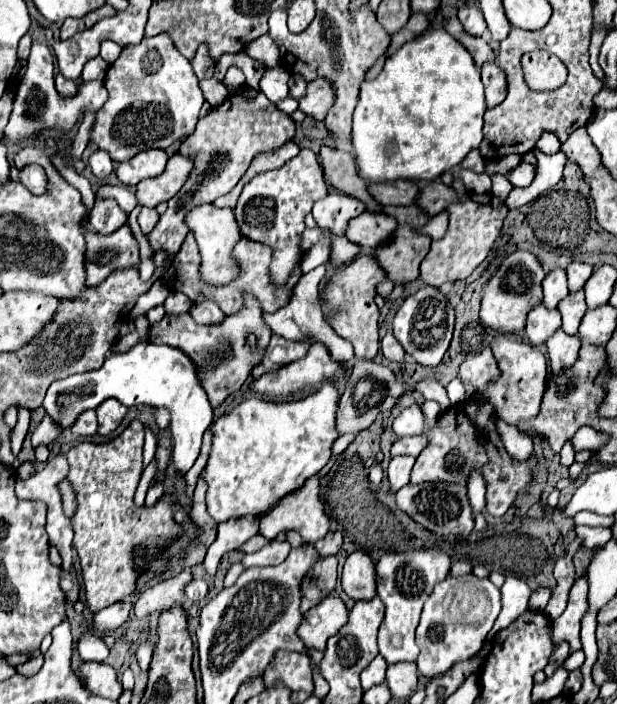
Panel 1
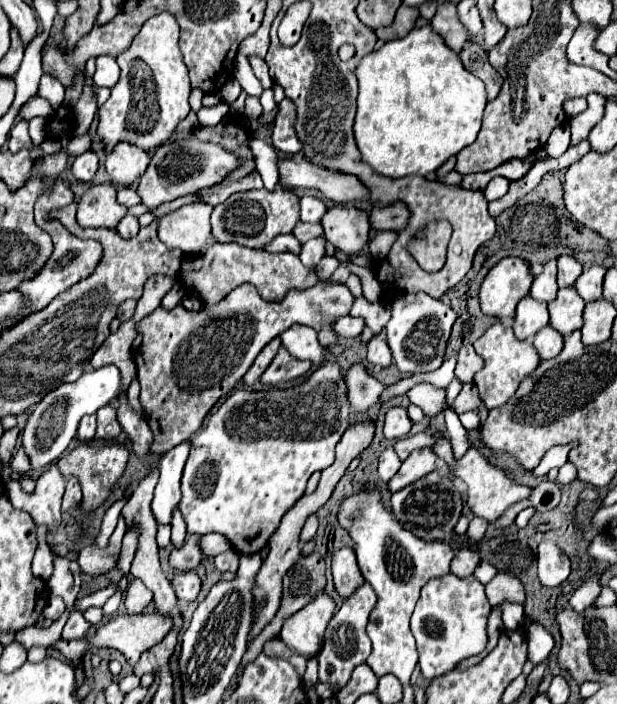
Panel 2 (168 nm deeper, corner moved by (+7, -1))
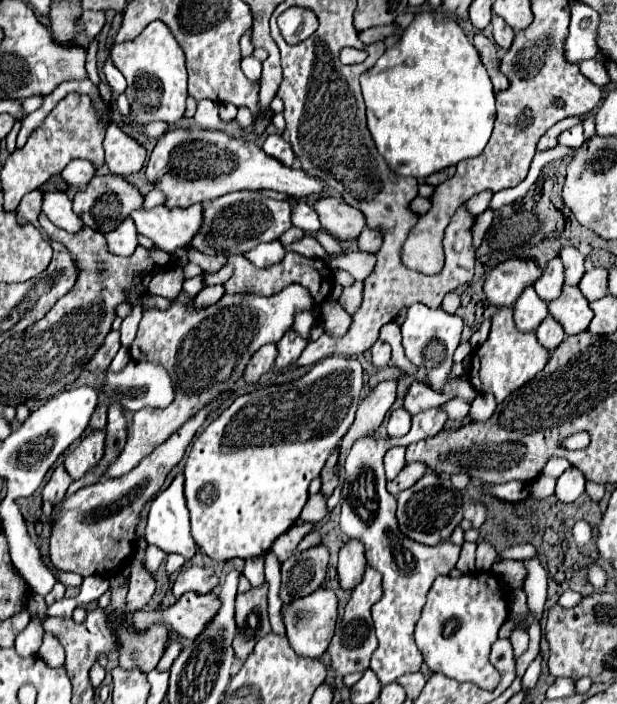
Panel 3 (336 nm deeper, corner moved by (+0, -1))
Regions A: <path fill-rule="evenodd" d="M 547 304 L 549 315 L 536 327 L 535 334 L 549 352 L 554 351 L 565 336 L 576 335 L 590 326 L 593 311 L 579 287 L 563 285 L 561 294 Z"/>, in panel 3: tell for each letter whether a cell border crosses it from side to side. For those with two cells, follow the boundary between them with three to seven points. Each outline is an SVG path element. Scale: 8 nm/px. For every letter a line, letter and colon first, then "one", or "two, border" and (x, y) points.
A: two, border (549, 313), (559, 324), (566, 335)

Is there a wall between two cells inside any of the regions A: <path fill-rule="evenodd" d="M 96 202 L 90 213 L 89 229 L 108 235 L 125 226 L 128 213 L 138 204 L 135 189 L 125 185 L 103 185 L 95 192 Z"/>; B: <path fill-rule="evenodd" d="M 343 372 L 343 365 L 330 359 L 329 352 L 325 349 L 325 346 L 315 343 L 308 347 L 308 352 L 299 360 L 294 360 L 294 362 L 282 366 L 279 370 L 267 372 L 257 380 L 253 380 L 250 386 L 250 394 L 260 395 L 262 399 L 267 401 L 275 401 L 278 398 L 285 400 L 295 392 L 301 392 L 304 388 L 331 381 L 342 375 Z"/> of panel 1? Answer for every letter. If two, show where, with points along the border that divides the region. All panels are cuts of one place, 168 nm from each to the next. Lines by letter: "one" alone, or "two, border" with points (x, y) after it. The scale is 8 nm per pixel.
A: two, border (96, 197), (111, 197), (127, 213)
B: one

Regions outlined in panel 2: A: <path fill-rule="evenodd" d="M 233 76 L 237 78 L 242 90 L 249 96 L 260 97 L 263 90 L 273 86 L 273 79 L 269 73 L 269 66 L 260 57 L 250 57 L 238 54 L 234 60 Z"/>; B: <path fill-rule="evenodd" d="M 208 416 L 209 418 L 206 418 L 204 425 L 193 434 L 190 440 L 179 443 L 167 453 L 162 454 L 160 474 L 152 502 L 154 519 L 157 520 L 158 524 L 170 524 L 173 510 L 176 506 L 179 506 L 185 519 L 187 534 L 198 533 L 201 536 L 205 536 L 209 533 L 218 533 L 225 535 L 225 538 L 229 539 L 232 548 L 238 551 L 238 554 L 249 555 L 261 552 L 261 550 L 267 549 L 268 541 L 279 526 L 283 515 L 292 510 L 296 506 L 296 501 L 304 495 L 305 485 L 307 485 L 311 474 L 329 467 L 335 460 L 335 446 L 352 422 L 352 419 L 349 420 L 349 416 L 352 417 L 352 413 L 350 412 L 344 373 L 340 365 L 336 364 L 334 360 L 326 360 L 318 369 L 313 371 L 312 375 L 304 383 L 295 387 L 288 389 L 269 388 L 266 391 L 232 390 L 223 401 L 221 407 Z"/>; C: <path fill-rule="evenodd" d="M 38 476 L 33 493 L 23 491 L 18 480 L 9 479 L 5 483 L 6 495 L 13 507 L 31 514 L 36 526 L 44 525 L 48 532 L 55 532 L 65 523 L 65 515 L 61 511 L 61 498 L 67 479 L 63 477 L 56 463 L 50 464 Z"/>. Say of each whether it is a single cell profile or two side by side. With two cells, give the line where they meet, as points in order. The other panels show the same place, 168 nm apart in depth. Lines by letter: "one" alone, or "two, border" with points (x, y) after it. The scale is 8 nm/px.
A: two, border (248, 60), (250, 69), (264, 89)
B: two, border (190, 440), (190, 451), (181, 471), (179, 483), (181, 496), (178, 505)
C: one

